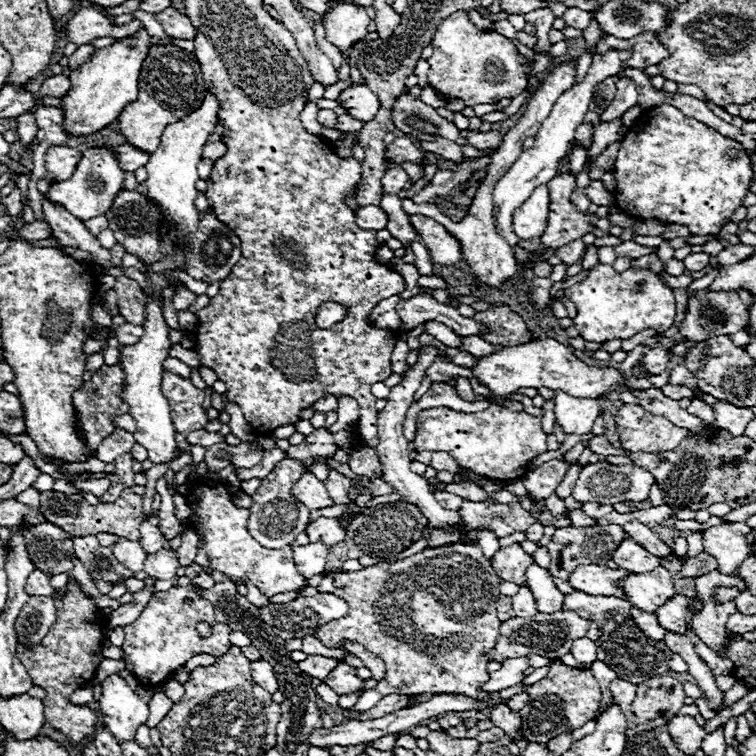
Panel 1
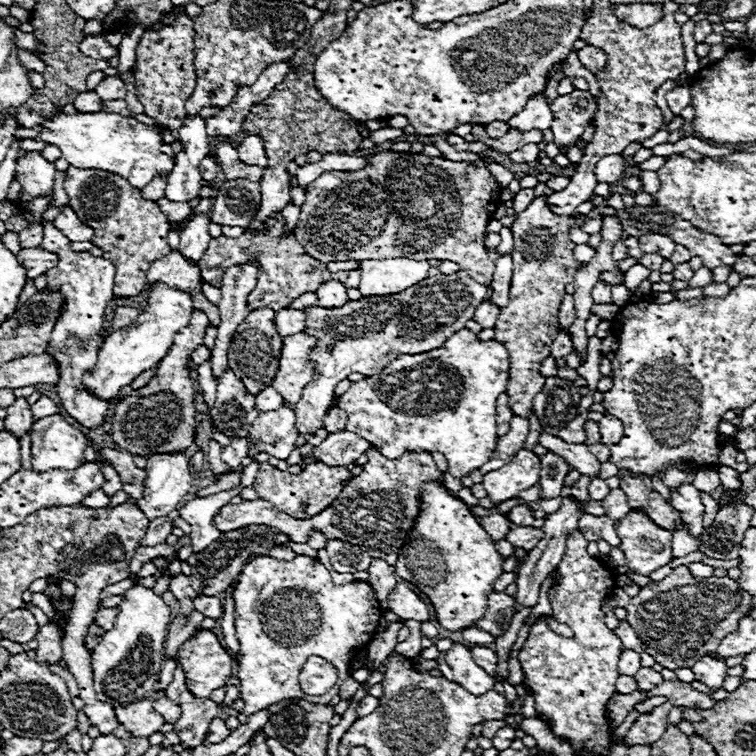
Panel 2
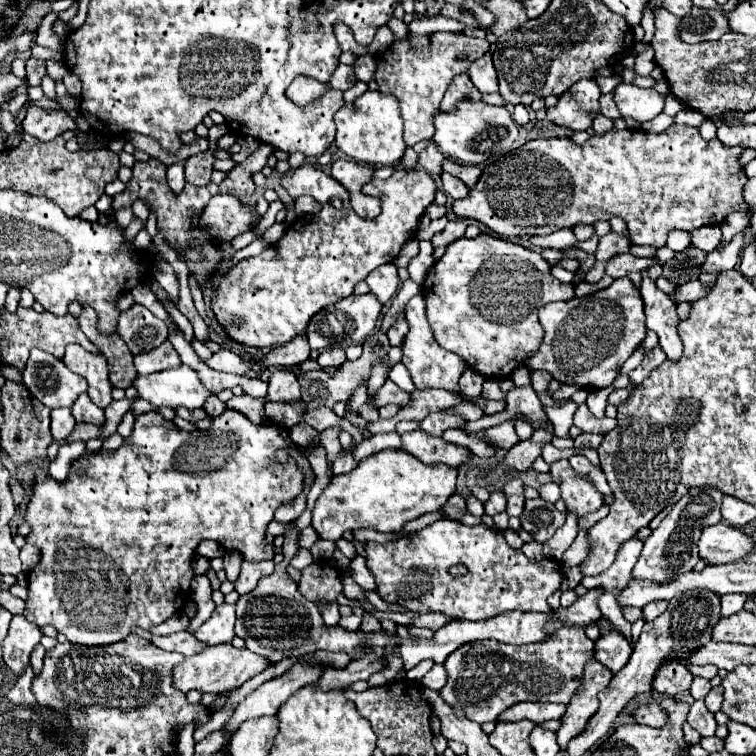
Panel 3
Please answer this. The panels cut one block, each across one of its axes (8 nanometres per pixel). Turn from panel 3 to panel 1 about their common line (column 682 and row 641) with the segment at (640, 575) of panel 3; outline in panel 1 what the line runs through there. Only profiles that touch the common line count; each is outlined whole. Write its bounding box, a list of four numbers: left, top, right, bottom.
[488,612,588,662]

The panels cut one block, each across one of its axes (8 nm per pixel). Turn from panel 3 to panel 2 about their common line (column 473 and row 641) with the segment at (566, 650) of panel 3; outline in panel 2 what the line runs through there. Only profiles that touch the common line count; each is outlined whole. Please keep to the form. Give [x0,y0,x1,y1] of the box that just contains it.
[626,566,752,670]

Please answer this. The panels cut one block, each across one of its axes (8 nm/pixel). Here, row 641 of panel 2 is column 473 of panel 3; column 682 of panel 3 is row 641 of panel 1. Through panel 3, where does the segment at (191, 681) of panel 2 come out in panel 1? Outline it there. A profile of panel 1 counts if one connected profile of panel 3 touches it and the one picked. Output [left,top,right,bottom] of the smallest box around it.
[122,586,232,686]

